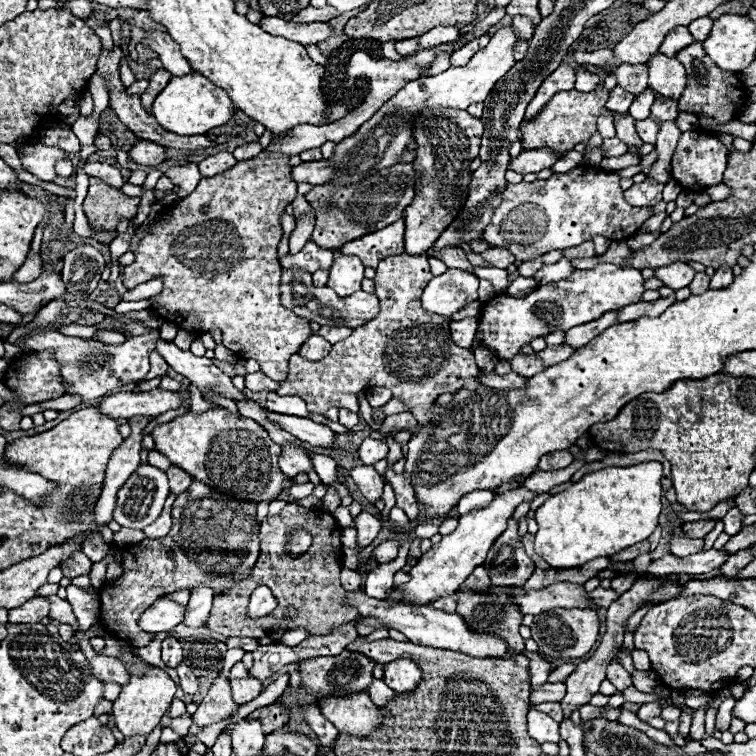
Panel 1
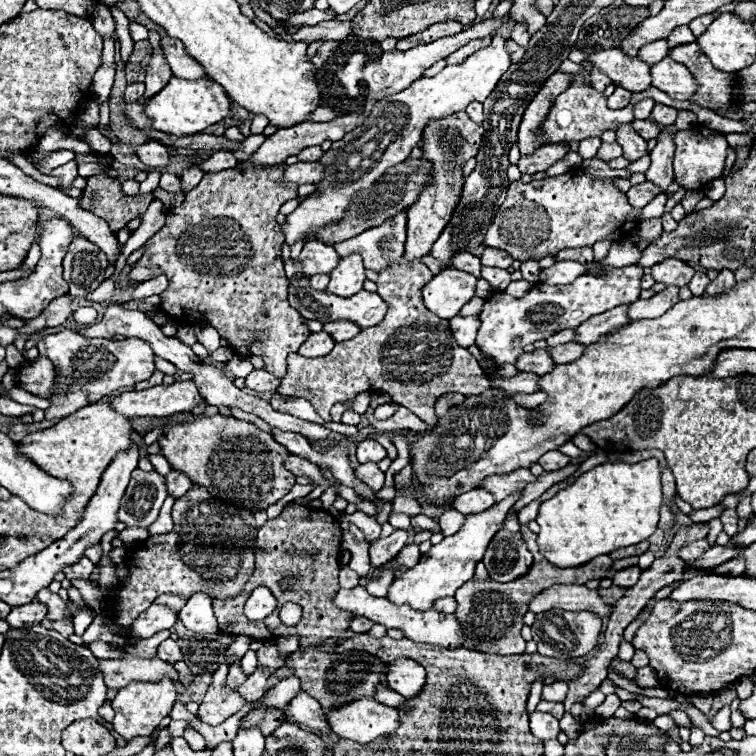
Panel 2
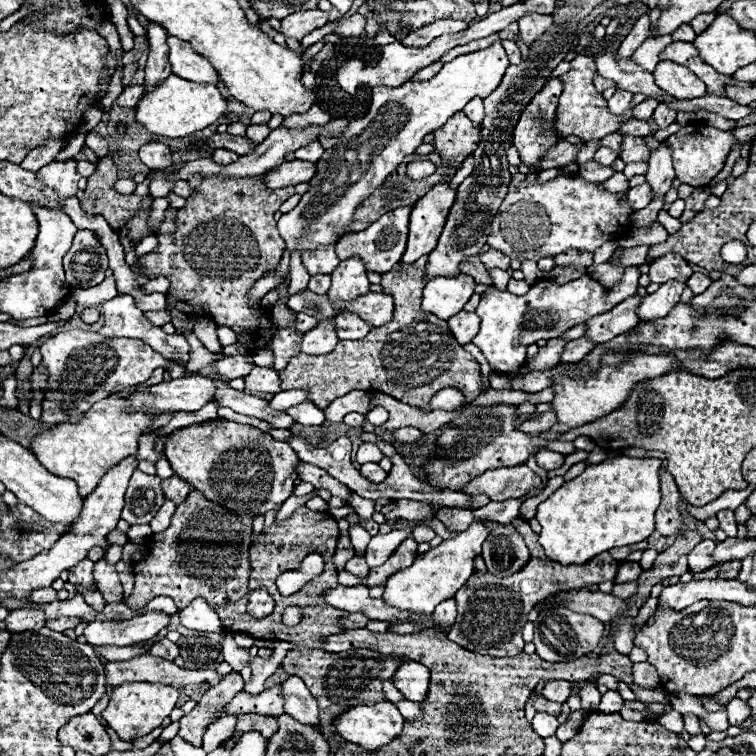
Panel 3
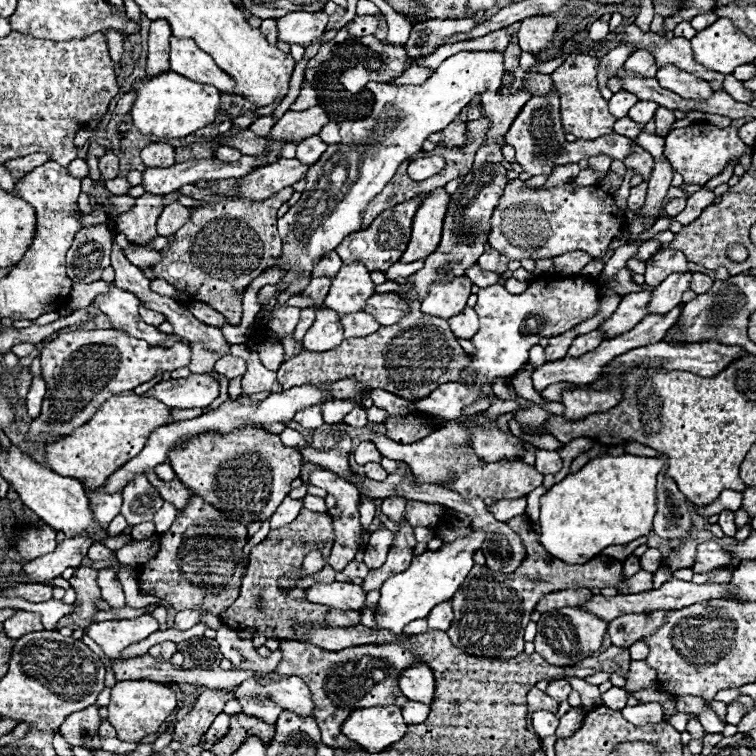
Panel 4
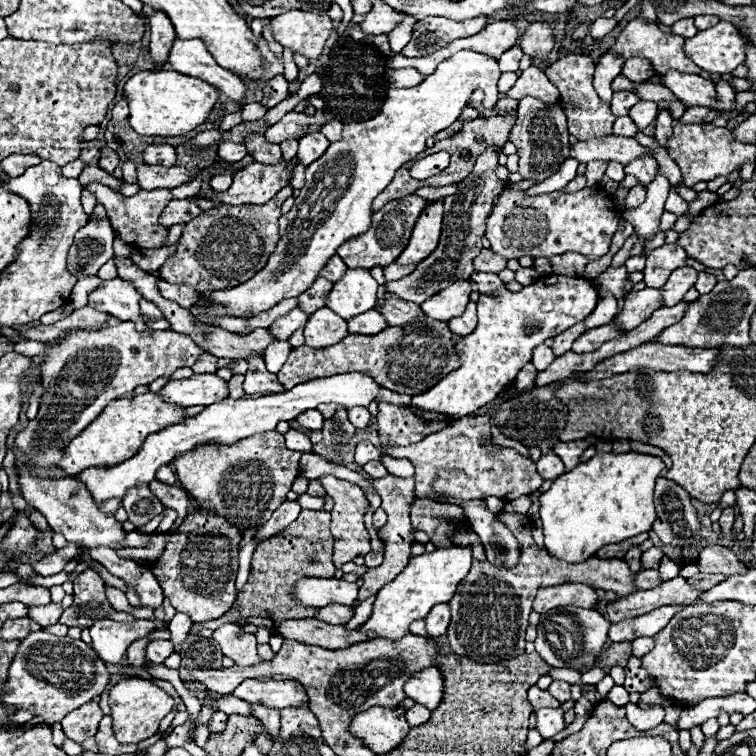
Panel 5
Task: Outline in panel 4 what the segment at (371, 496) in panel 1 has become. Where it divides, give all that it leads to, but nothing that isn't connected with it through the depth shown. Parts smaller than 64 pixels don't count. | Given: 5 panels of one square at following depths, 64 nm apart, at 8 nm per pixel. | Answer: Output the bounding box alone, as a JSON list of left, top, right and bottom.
[364,462,388,480]

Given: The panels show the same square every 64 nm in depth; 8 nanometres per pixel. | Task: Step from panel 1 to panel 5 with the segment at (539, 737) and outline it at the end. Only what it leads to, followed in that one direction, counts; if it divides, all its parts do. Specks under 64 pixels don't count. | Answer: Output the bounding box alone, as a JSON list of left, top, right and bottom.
[534,708,564,740]

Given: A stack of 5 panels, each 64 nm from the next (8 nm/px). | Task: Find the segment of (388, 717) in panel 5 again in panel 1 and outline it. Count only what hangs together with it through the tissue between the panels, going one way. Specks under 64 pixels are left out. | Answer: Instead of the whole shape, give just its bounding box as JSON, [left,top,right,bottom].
[316,694,382,736]

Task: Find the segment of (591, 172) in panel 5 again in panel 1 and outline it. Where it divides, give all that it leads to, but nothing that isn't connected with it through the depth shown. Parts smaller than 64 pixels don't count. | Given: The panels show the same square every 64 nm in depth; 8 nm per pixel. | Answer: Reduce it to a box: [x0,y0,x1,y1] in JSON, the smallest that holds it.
[602,138,628,156]

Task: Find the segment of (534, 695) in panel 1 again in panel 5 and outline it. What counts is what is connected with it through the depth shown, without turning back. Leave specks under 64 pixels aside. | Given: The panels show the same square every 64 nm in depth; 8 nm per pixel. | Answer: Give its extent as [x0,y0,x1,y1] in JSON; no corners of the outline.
[548,680,570,702]

